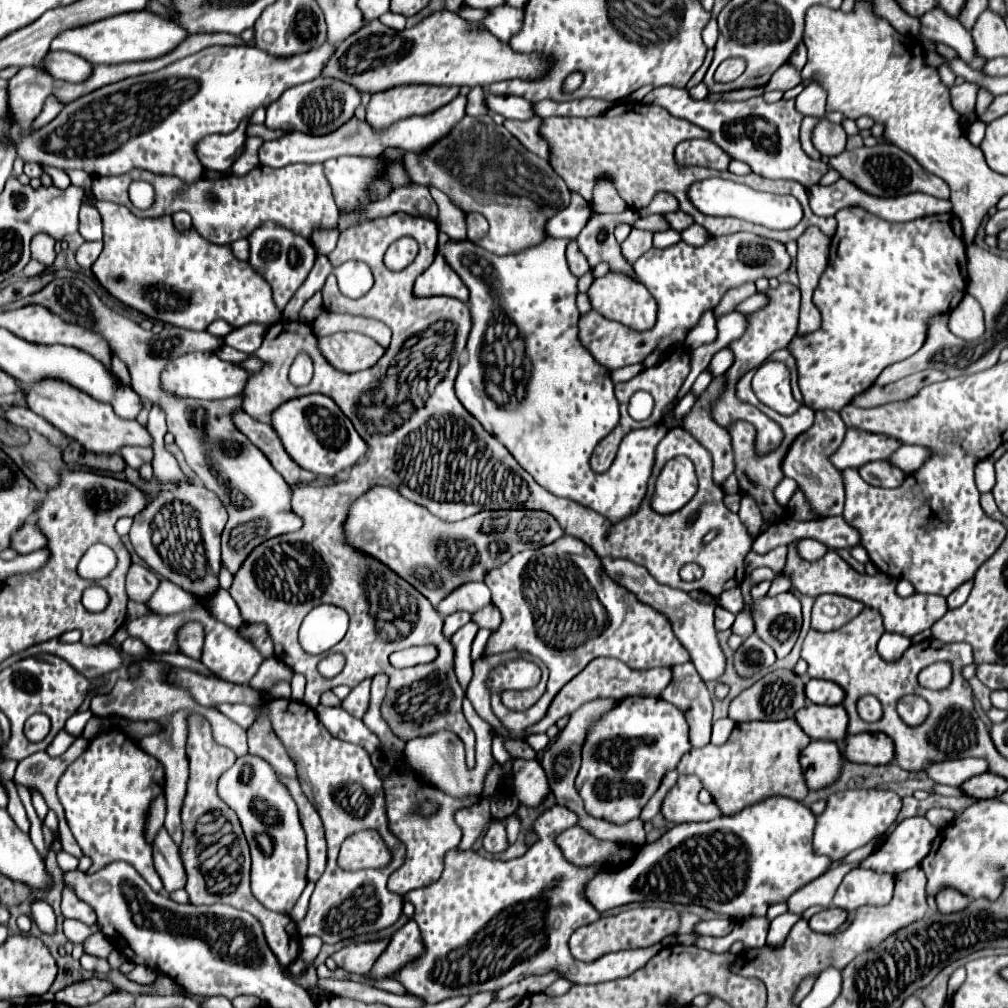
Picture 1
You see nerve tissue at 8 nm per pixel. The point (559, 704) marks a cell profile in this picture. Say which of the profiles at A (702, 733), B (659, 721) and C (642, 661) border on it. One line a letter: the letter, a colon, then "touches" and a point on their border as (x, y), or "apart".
A: touches (669, 683)
B: touches (641, 696)
C: touches (607, 656)

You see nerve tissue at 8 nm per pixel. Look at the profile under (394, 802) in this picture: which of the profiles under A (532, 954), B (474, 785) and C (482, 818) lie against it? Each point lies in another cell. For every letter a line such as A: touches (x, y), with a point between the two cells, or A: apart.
A: touches (435, 879)
B: touches (442, 790)
C: touches (457, 823)

